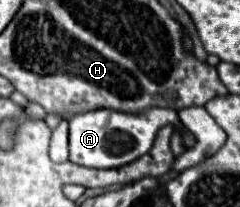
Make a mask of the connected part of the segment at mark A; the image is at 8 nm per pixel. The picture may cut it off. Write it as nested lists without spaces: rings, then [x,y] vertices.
[[[155,107],[155,109],[143,111],[141,115],[129,115],[129,113],[119,113],[111,109],[97,109],[97,111],[75,115],[75,119],[69,121],[69,161],[83,167],[95,167],[95,169],[121,167],[145,155],[151,149],[153,139],[163,125],[173,125],[175,129],[183,129],[183,141],[187,147],[195,143],[193,135],[179,123],[177,113],[169,109]]]

